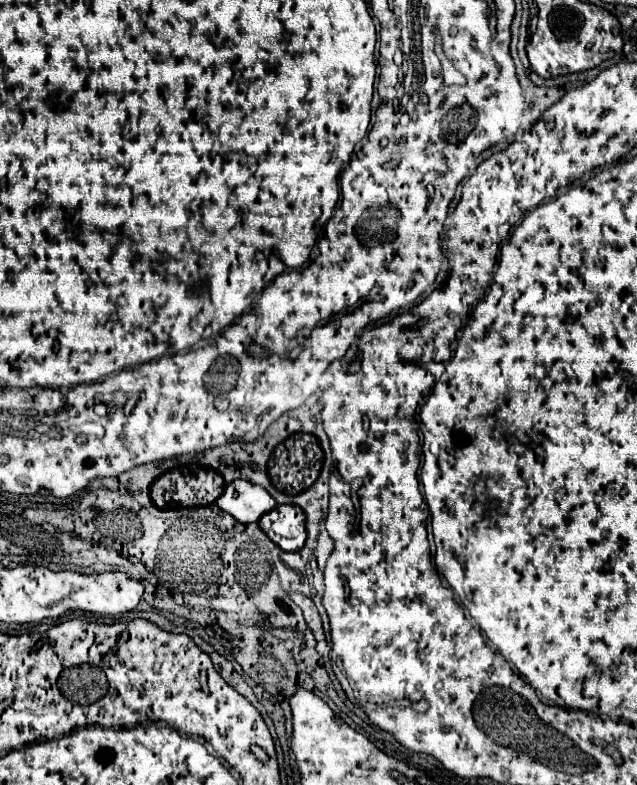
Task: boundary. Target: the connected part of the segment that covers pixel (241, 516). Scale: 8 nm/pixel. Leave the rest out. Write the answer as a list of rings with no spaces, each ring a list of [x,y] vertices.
[[[234,480],[224,488],[224,494],[216,500],[216,504],[232,514],[238,522],[250,524],[260,520],[266,512],[276,508],[276,500],[258,484],[248,480]]]

